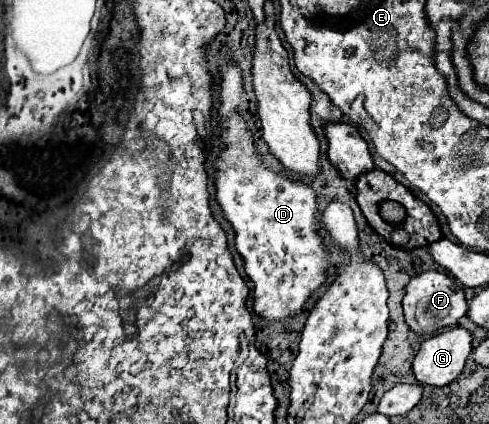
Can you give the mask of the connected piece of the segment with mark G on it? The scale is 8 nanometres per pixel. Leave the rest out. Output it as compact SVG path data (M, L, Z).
M450 327L422 341L412 369L422 385L442 387L452 383L472 353L472 335L464 327Z

